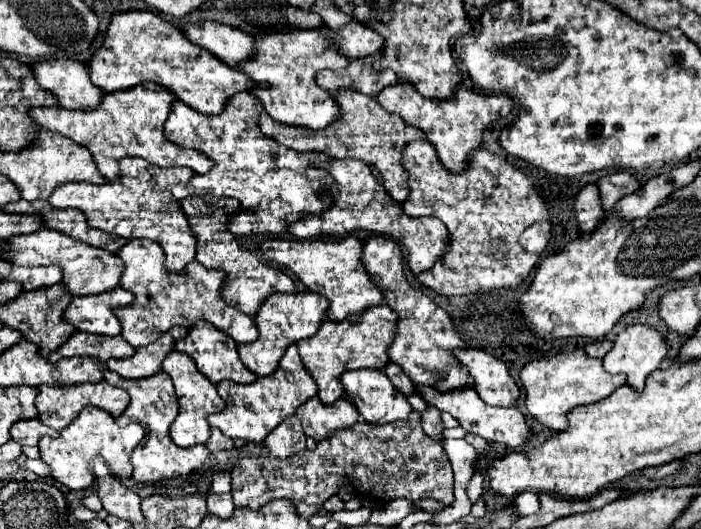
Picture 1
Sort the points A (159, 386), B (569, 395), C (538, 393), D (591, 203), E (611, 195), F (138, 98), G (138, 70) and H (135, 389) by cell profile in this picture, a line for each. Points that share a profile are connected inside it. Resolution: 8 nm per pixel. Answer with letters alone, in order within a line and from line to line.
A H
B C
D
E
F
G

